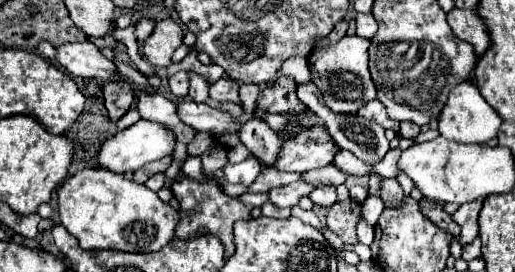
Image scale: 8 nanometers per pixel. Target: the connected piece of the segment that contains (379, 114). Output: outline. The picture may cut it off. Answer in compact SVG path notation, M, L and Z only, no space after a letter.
M373 99L373 101L369 101L367 105L363 105L363 109L359 109L355 115L361 115L361 117L365 117L365 119L371 119L371 121L379 123L383 129L395 131L395 139L391 141L391 149L399 147L399 139L401 139L401 137L397 135L397 131L399 131L399 121L393 121L393 119L387 117L385 105L383 105L379 99Z

